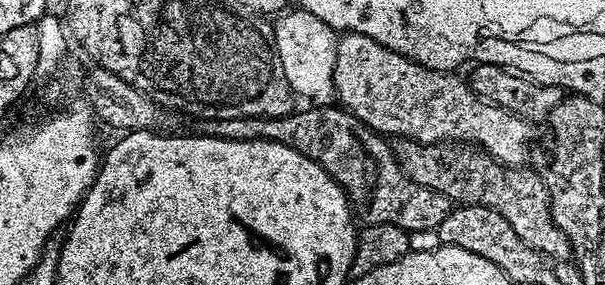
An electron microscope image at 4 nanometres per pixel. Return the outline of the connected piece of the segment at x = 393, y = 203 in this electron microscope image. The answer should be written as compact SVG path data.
M305 106L305 109L294 110L287 116L248 116L247 118L227 118L226 120L211 120L200 125L200 135L218 136L228 140L274 140L283 146L291 146L291 150L299 150L311 162L319 162L335 182L344 190L350 205L355 209L358 221L365 224L390 224L399 226L405 232L432 233L443 218L451 211L451 200L437 188L419 186L419 182L411 182L407 174L399 166L390 141L384 135L378 134L367 127L359 118L355 118L340 106Z

